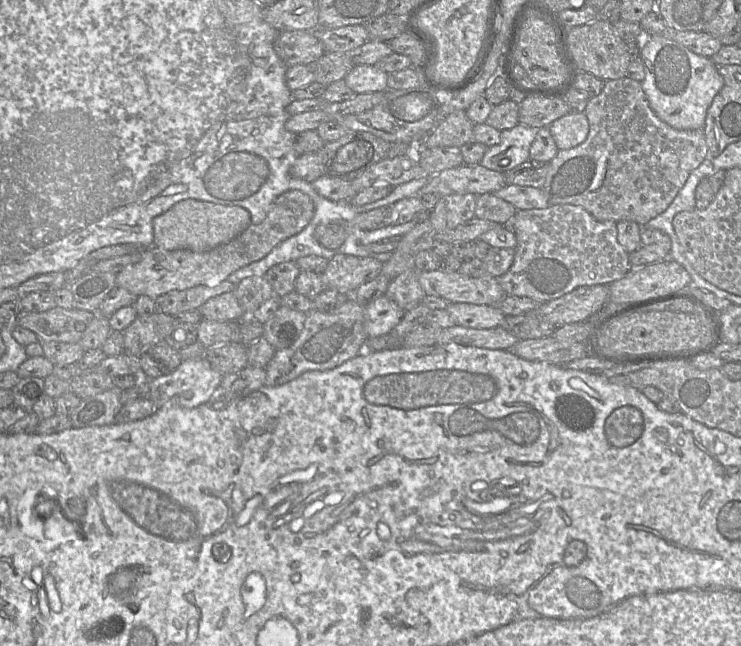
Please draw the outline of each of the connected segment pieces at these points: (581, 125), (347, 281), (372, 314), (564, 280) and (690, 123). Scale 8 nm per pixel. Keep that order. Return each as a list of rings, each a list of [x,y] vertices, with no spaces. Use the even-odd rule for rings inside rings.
[[[569,113],[549,125],[559,150],[574,148],[585,141],[589,132],[589,123],[584,113]]]
[[[337,254],[328,261],[322,273],[325,287],[347,295],[381,273],[383,262],[374,257]]]
[[[385,294],[365,305],[365,331],[367,339],[390,333],[405,312]]]
[[[573,204],[550,205],[545,209],[517,210],[510,222],[517,245],[514,262],[498,281],[507,296],[529,297],[545,303],[581,286],[607,284],[622,279],[631,264],[629,253],[618,242],[616,222],[598,221],[583,207]]]
[[[662,34],[643,38],[640,58],[645,71],[642,89],[656,116],[678,130],[703,129],[707,110],[724,85],[712,59],[695,54]]]

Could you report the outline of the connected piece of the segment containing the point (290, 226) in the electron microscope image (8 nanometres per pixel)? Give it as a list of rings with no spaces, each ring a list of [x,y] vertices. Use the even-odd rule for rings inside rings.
[[[299,190],[286,191],[274,201],[267,216],[261,223],[250,224],[233,240],[217,248],[204,252],[165,250],[158,247],[141,249],[139,261],[126,266],[117,274],[117,287],[125,288],[136,296],[145,295],[156,299],[175,290],[184,290],[196,286],[216,286],[227,280],[235,271],[263,259],[281,242],[301,232],[311,221],[314,212],[314,203],[308,194]]]

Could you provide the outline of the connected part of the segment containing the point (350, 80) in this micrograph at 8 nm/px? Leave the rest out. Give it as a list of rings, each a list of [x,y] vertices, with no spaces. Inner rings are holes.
[[[357,65],[352,67],[343,80],[355,94],[365,94],[385,92],[387,79],[388,74],[376,65]]]

